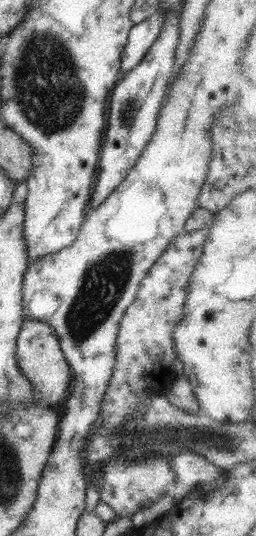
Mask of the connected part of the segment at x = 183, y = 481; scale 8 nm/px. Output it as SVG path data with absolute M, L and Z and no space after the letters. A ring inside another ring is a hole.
M182 454L173 458L172 472L176 474L176 478L172 487L168 487L168 494L174 499L174 504L184 501L198 486L210 483L224 472L204 457Z

